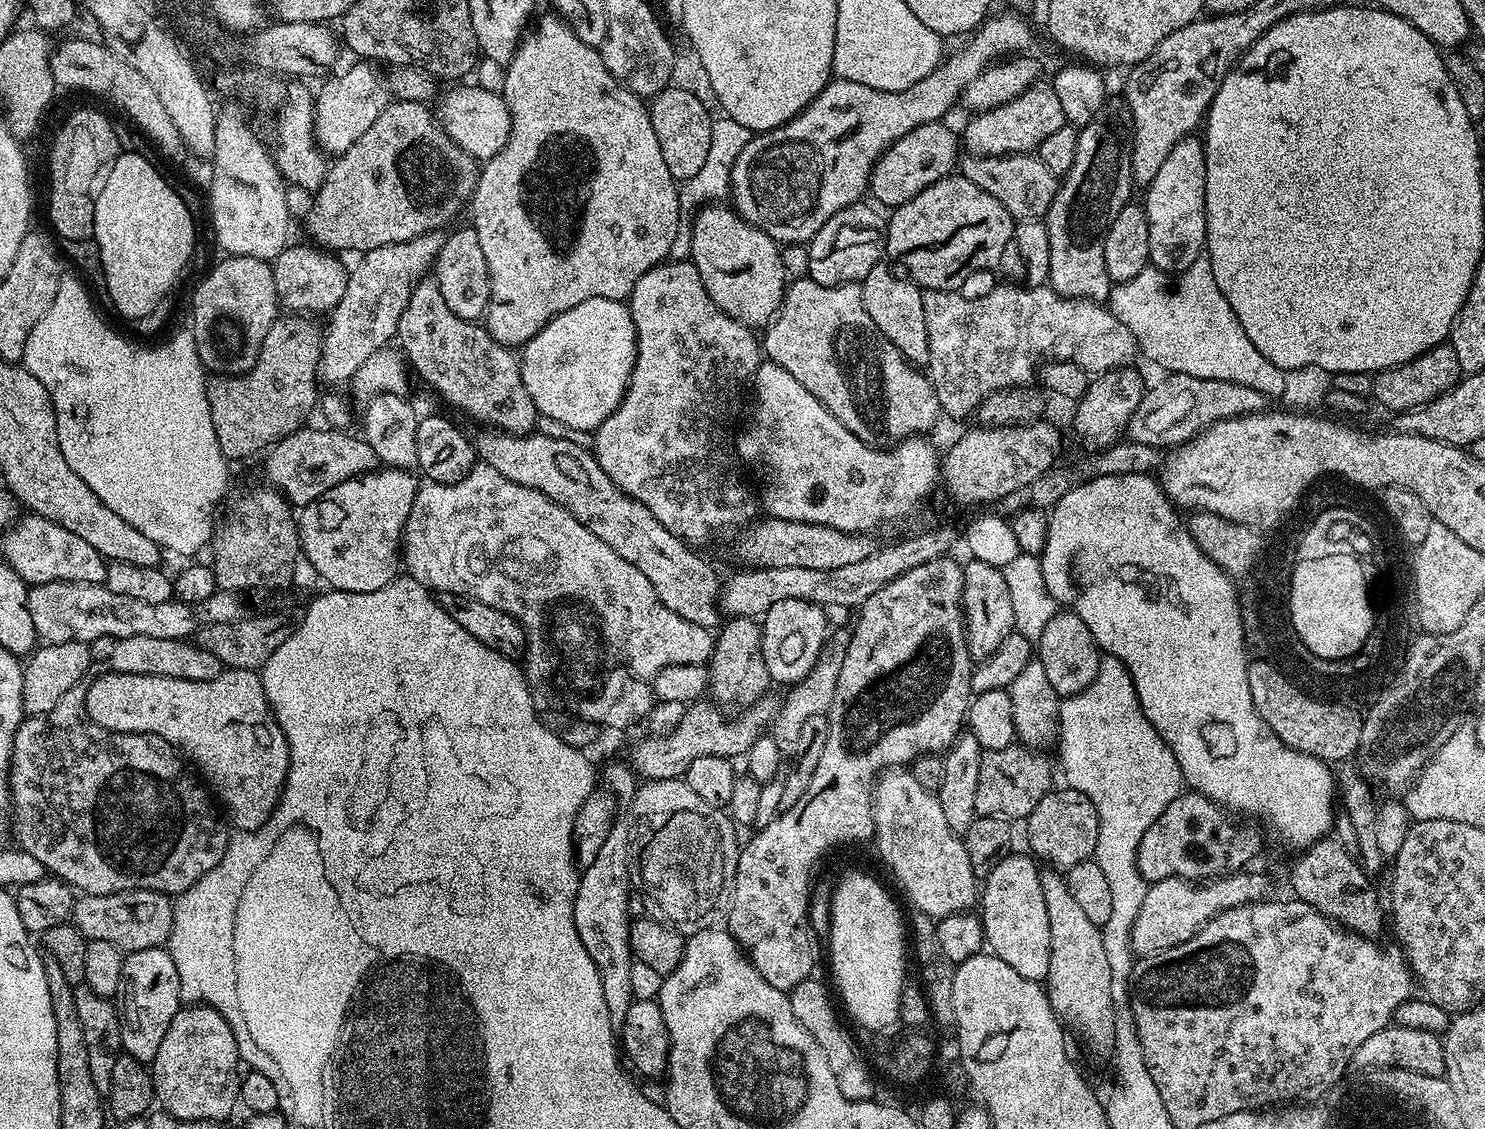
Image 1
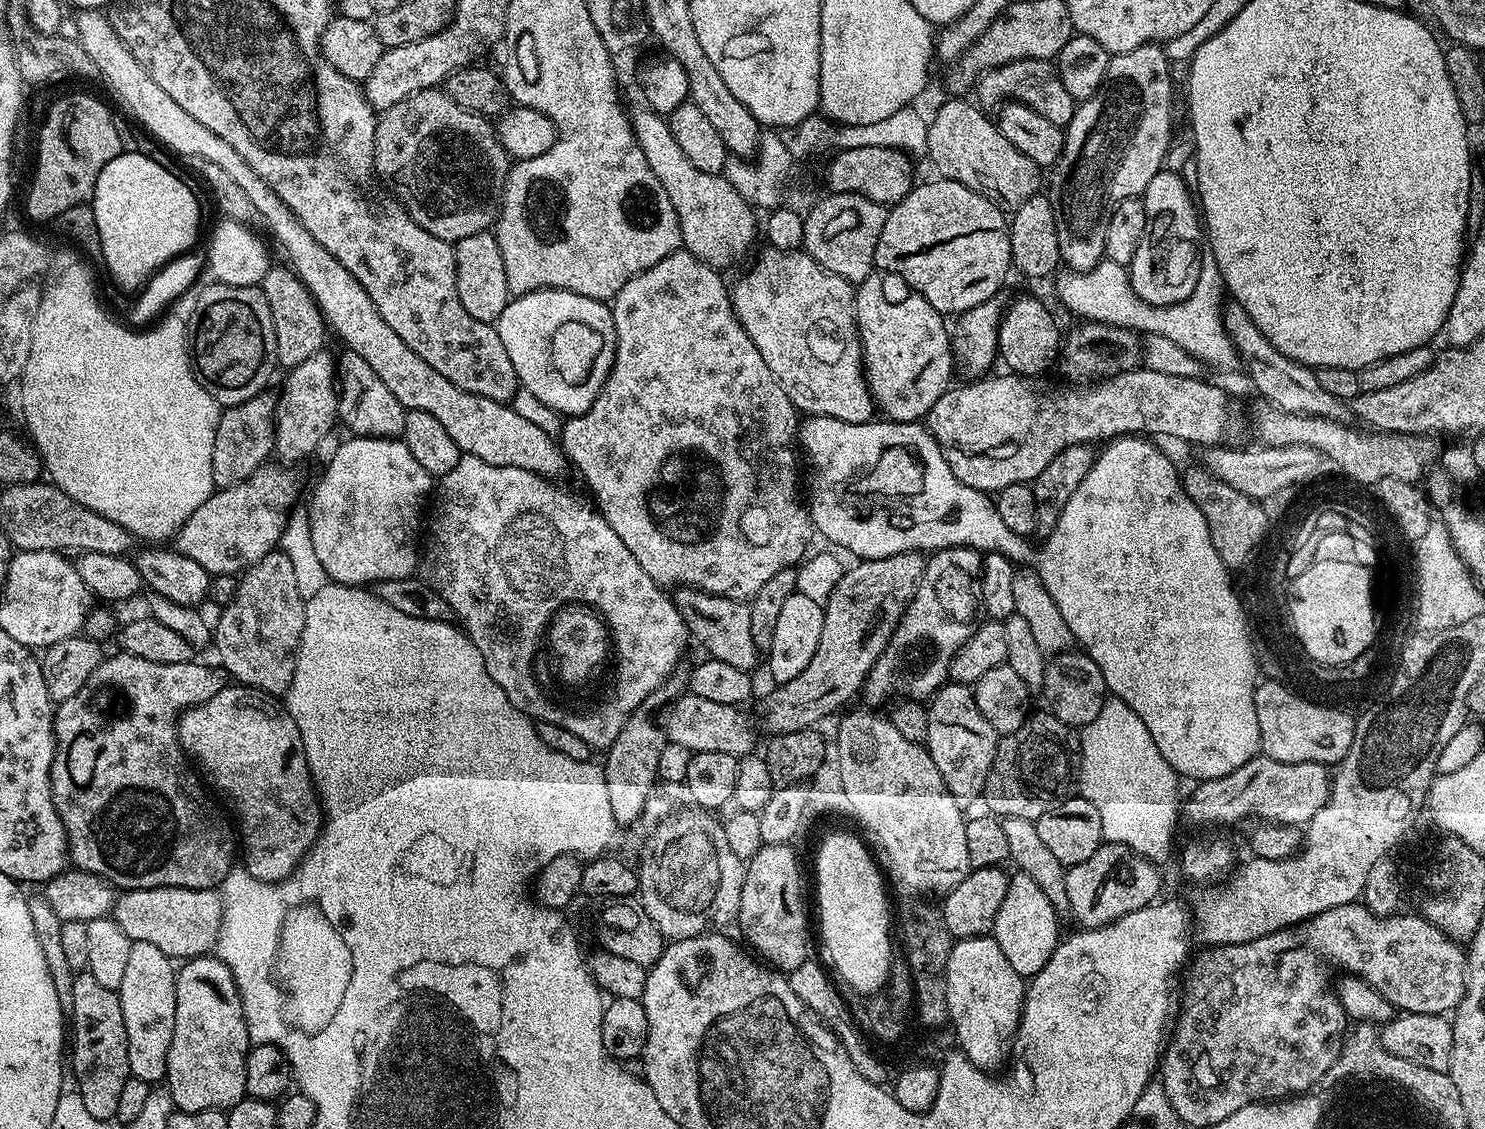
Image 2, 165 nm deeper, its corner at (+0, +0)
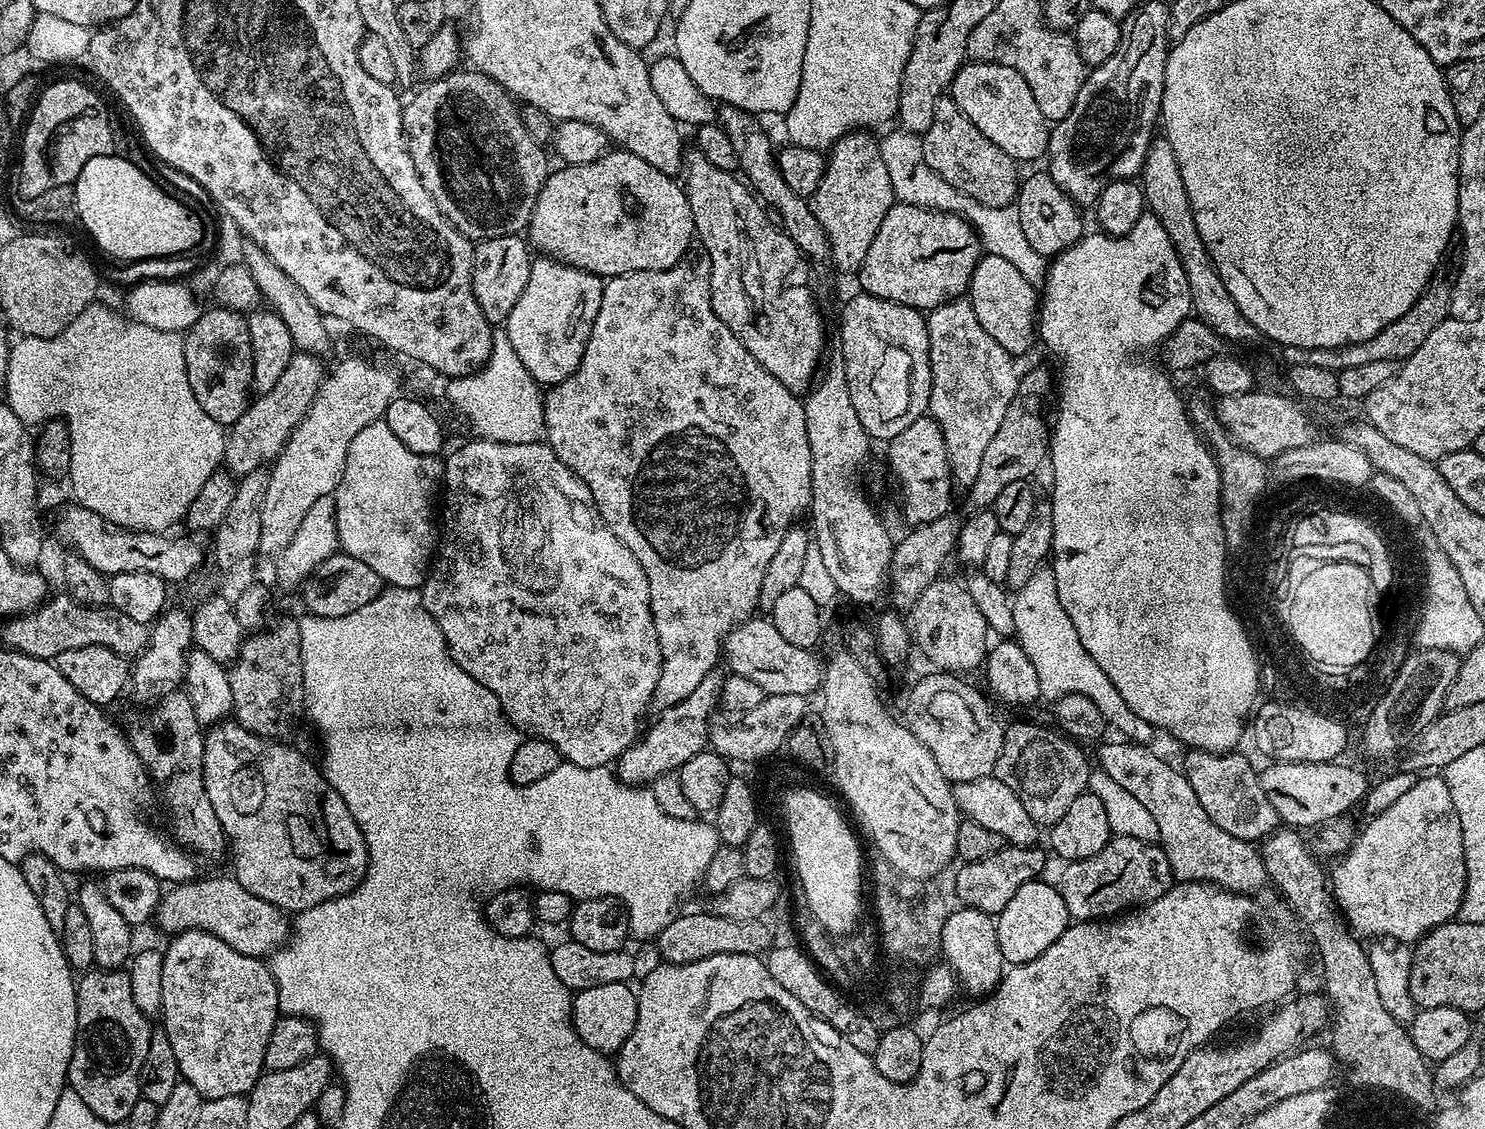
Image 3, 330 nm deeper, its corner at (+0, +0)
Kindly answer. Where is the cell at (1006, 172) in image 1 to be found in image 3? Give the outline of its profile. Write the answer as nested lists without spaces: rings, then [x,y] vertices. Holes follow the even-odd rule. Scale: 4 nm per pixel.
[[[941,98],[936,103],[930,130],[922,134],[922,139],[925,164],[954,189],[985,206],[1006,207],[1015,201],[1022,179],[1022,172],[1016,169],[1019,168],[1017,161],[1012,160],[1006,150],[998,150],[998,146],[994,146],[994,142],[990,142],[990,138],[986,138],[986,134],[958,110],[951,98]]]

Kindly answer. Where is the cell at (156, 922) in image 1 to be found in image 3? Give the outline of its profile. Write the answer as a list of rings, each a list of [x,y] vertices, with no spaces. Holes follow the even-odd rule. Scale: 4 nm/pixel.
[[[231,875],[212,876],[209,880],[197,878],[187,880],[184,884],[171,885],[160,897],[154,924],[157,924],[162,931],[168,932],[167,934],[201,928],[204,932],[214,934],[214,938],[222,938],[222,942],[226,942],[226,946],[238,950],[238,954],[257,958],[271,957],[277,948],[283,948],[290,939],[290,920],[286,913],[278,906],[266,902],[266,898],[258,898],[258,894],[250,894],[250,890],[246,890],[246,886],[242,886]]]

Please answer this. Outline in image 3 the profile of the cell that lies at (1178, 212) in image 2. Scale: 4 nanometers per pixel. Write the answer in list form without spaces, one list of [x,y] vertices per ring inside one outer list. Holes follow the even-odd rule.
[[[1145,214],[1142,218],[1138,218],[1138,222],[1134,222],[1134,230],[1130,230],[1130,234],[1108,236],[1099,230],[1093,232],[1093,236],[1091,234],[1081,236],[1079,242],[1061,252],[1059,256],[1055,257],[1047,265],[1047,276],[1043,282],[1042,295],[1038,300],[1038,336],[1042,344],[1044,340],[1045,346],[1056,355],[1056,360],[1060,363],[1061,376],[1061,380],[1060,376],[1058,380],[1058,392],[1060,388],[1060,413],[1057,414],[1056,424],[1054,420],[1054,427],[1050,432],[1050,468],[1052,464],[1052,497],[1050,497],[1050,503],[1052,505],[1052,517],[1054,518],[1054,542],[1052,543],[1050,567],[1054,574],[1054,582],[1058,582],[1058,602],[1062,602],[1062,610],[1066,610],[1066,614],[1070,614],[1070,622],[1074,622],[1074,630],[1078,630],[1078,638],[1082,638],[1082,646],[1086,646],[1086,654],[1090,654],[1090,658],[1094,658],[1094,662],[1098,662],[1098,666],[1102,666],[1102,674],[1106,674],[1106,678],[1110,678],[1110,682],[1114,682],[1114,690],[1118,690],[1118,694],[1122,694],[1126,706],[1130,706],[1130,710],[1134,710],[1134,714],[1138,714],[1138,718],[1142,718],[1147,724],[1151,724],[1153,729],[1160,730],[1160,728],[1165,728],[1174,739],[1181,740],[1184,744],[1189,744],[1187,746],[1189,749],[1201,752],[1230,752],[1239,745],[1236,743],[1239,742],[1240,735],[1243,732],[1245,735],[1246,721],[1249,719],[1250,713],[1257,703],[1260,691],[1260,666],[1257,664],[1257,654],[1253,648],[1253,644],[1246,642],[1245,630],[1239,632],[1235,622],[1230,622],[1228,611],[1223,608],[1222,601],[1220,601],[1220,592],[1217,587],[1220,584],[1220,573],[1226,570],[1226,561],[1229,559],[1228,550],[1224,545],[1226,528],[1222,524],[1222,518],[1220,517],[1219,468],[1216,465],[1215,458],[1212,456],[1211,449],[1204,442],[1200,433],[1193,427],[1192,421],[1188,417],[1188,411],[1185,408],[1185,397],[1183,395],[1180,397],[1176,393],[1175,386],[1172,385],[1173,377],[1155,359],[1153,359],[1154,361],[1148,360],[1147,354],[1144,353],[1144,348],[1159,349],[1166,337],[1182,321],[1189,319],[1192,312],[1190,282],[1186,282],[1186,270],[1182,270],[1182,262],[1174,250],[1174,242],[1170,242],[1170,234],[1166,234],[1166,226],[1162,226],[1162,222],[1158,222],[1156,216]]]

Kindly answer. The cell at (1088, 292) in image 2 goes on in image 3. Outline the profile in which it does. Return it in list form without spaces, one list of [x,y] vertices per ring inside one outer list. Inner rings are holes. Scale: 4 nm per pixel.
[[[905,128],[897,129],[884,138],[882,136],[879,141],[882,160],[886,170],[889,171],[893,197],[899,203],[960,215],[975,229],[981,247],[987,255],[1005,258],[1006,262],[1013,263],[1021,271],[1024,279],[1032,285],[1036,287],[1043,285],[1047,276],[1047,259],[1038,254],[1030,246],[1030,242],[1026,242],[1026,234],[1023,233],[1022,220],[1016,206],[1014,204],[1006,207],[985,206],[977,199],[970,198],[969,195],[954,189],[954,186],[925,164],[924,143],[921,135],[909,132]]]

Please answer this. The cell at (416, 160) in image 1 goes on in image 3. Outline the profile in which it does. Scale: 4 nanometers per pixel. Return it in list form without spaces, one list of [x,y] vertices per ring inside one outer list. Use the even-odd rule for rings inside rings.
[[[453,70],[443,78],[429,79],[428,85],[421,92],[413,91],[412,101],[403,105],[408,152],[414,158],[422,186],[426,186],[438,210],[463,236],[479,242],[523,233],[538,194],[548,181],[550,165],[544,157],[545,149],[530,138],[530,130],[526,130],[521,109],[512,93],[484,72],[460,71]]]

